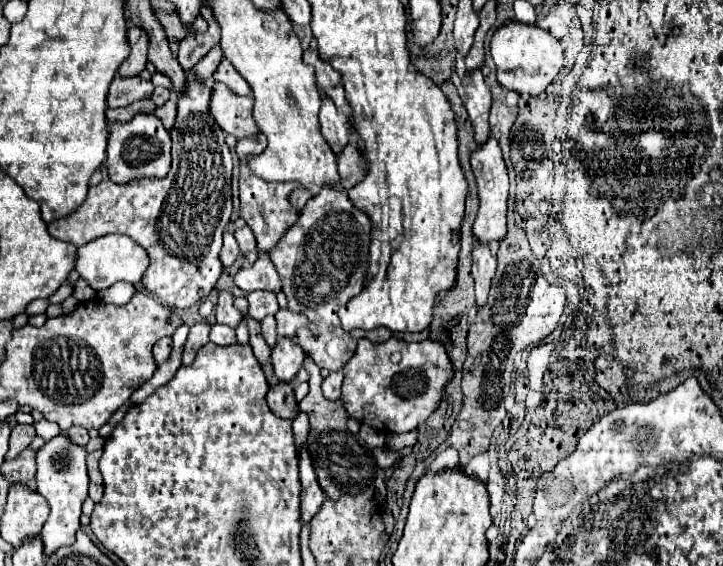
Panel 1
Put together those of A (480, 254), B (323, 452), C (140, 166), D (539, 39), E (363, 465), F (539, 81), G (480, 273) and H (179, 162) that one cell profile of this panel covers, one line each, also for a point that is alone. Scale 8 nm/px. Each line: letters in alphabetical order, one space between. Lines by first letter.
A G
B E
C
D F
H

